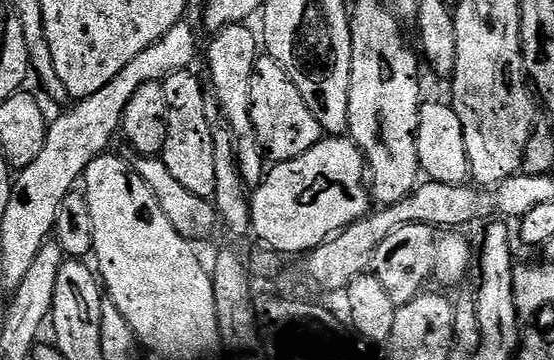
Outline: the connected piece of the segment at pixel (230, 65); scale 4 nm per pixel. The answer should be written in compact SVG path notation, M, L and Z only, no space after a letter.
M240 24L237 26L226 26L223 30L214 31L211 43L207 46L207 70L211 73L211 86L213 97L219 102L223 110L223 119L229 124L231 133L235 135L235 160L239 164L239 171L248 187L254 188L263 181L265 177L265 151L255 141L255 129L251 123L251 81L255 71L255 61L261 57L261 38L258 33L250 30L250 25Z

